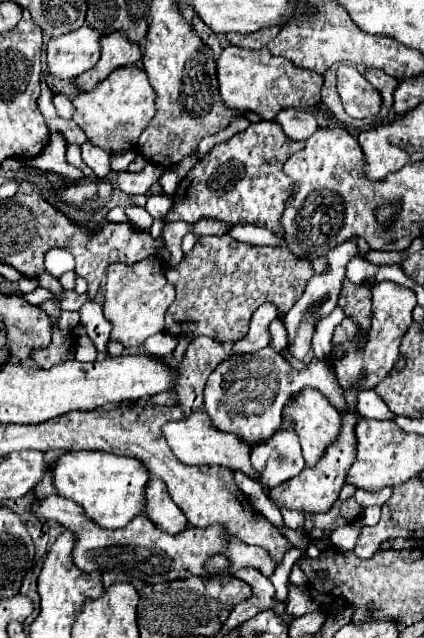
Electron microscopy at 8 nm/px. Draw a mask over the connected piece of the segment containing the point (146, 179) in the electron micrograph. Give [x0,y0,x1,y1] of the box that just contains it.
[116,163,162,194]

